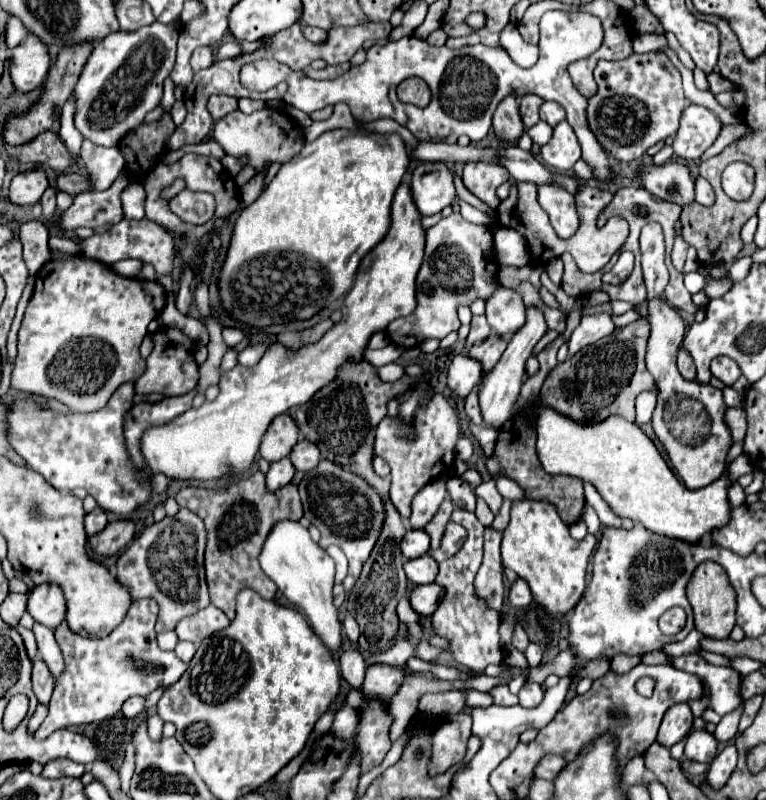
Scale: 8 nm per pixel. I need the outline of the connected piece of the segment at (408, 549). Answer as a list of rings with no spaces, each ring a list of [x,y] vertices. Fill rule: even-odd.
[[[408,530],[400,542],[400,550],[408,560],[418,558],[430,550],[430,538],[424,530]]]

